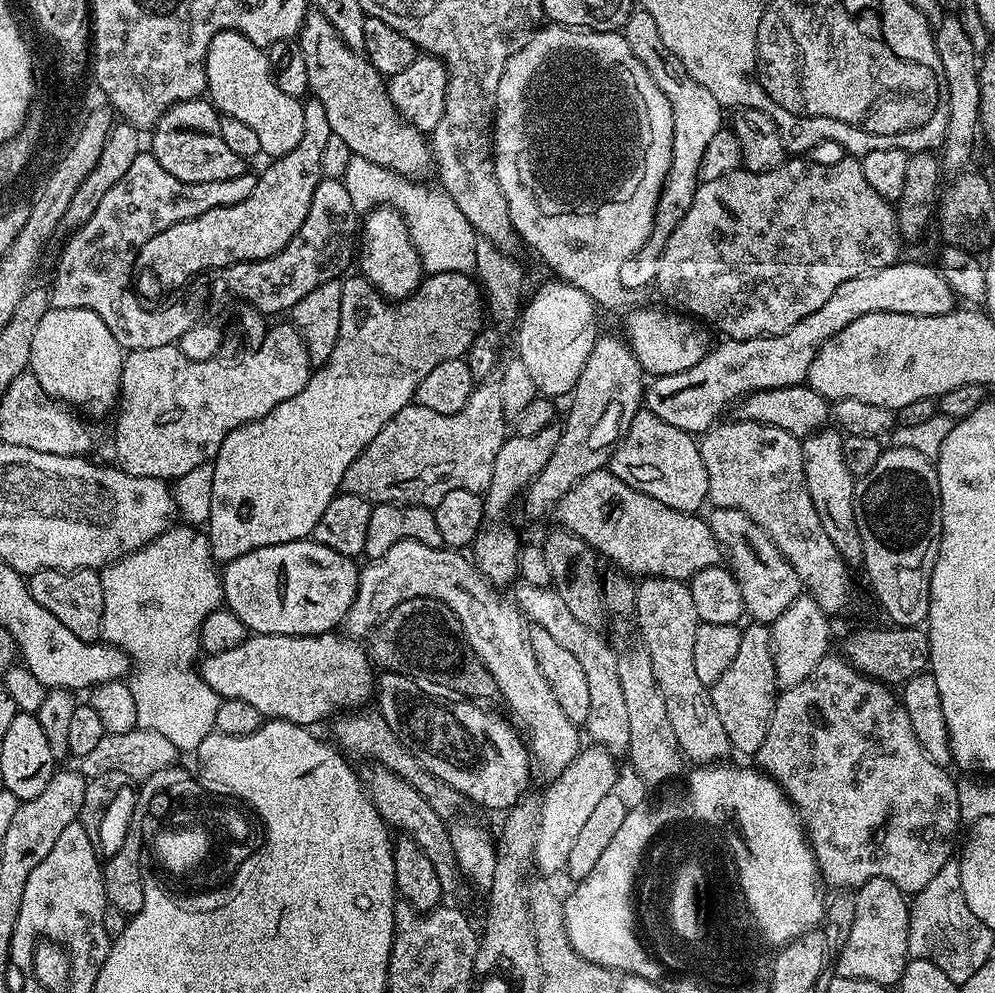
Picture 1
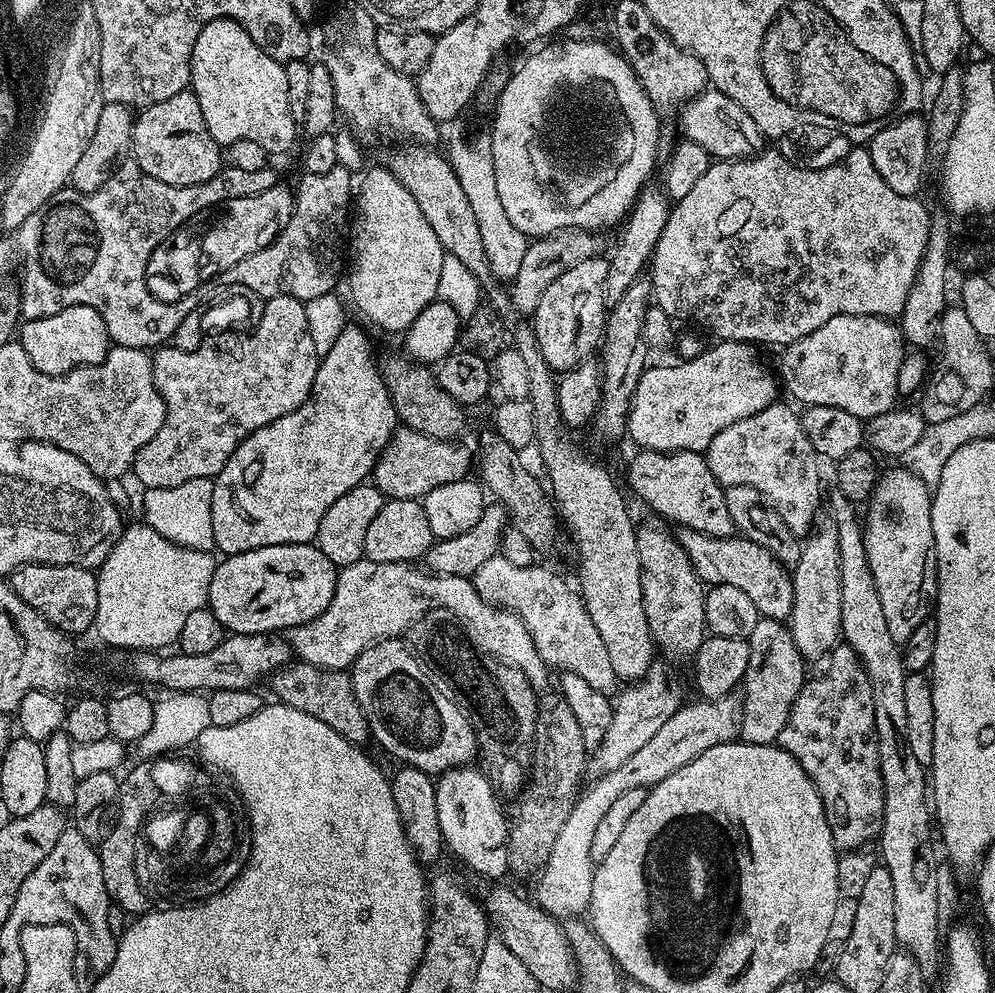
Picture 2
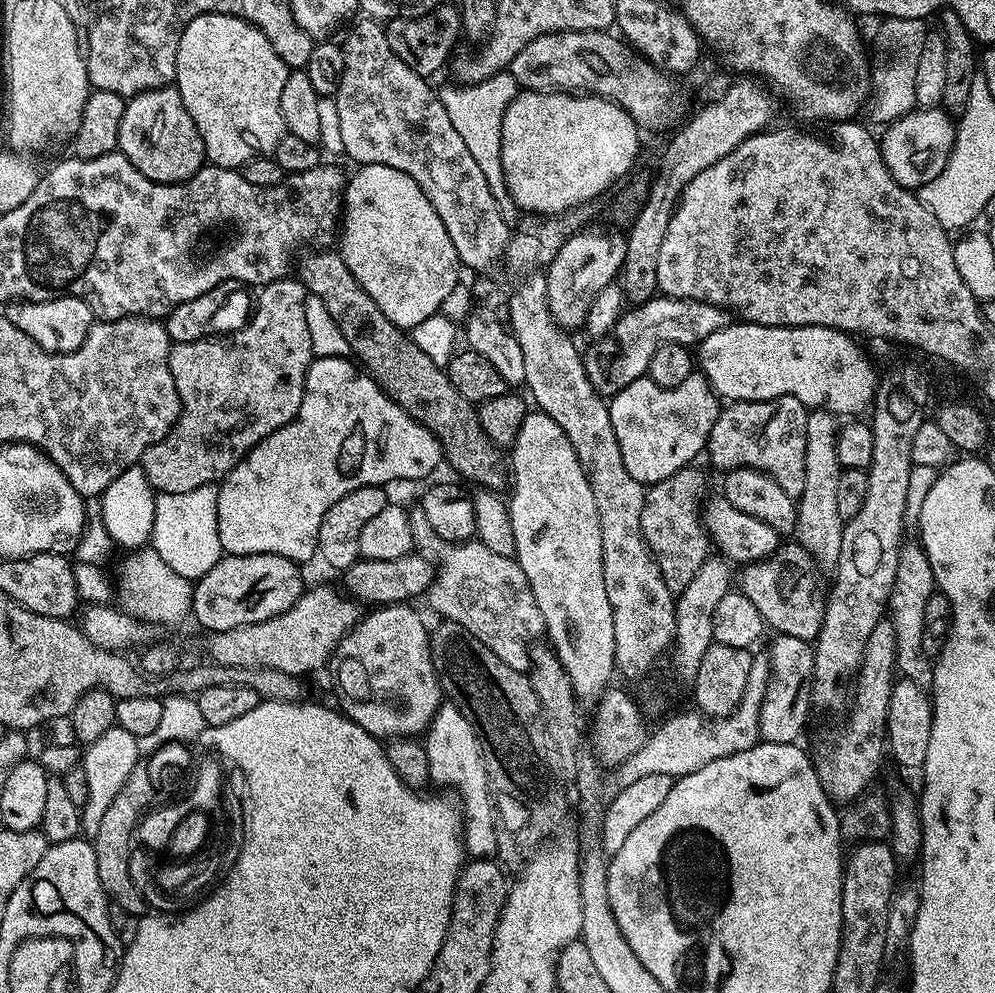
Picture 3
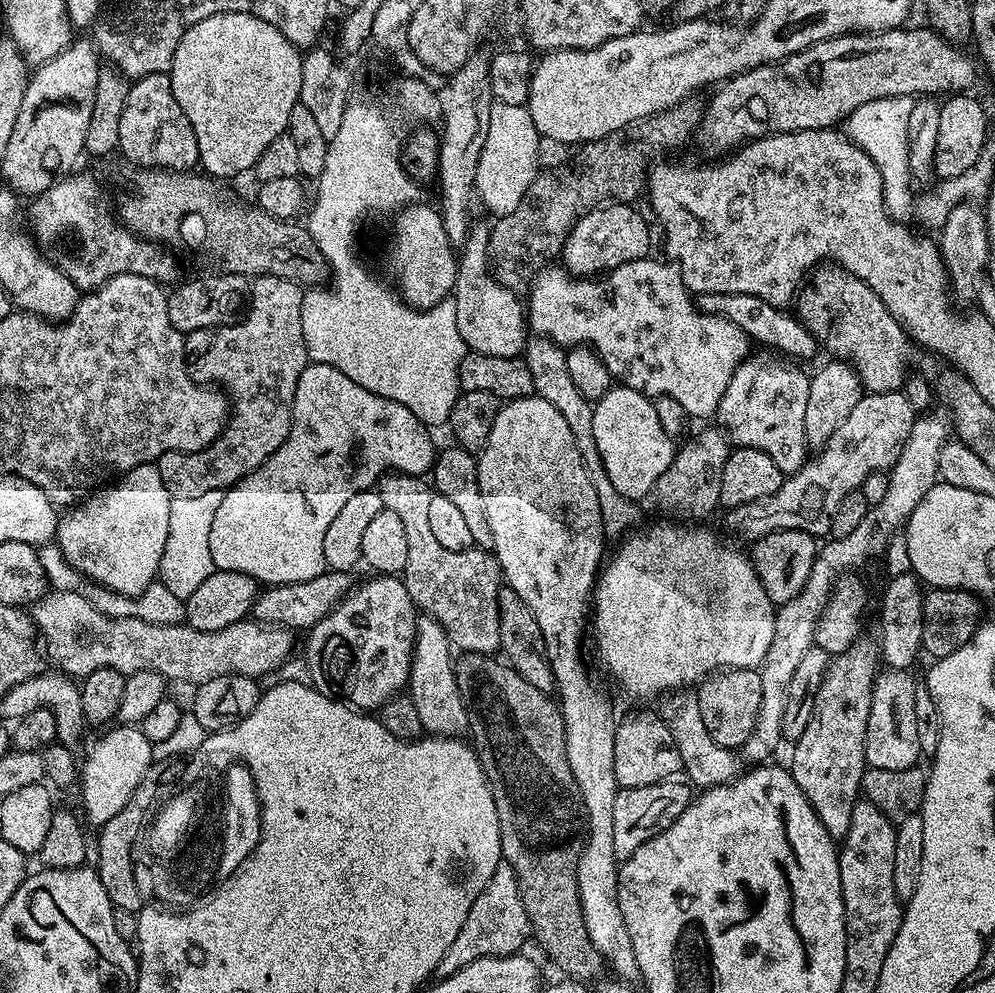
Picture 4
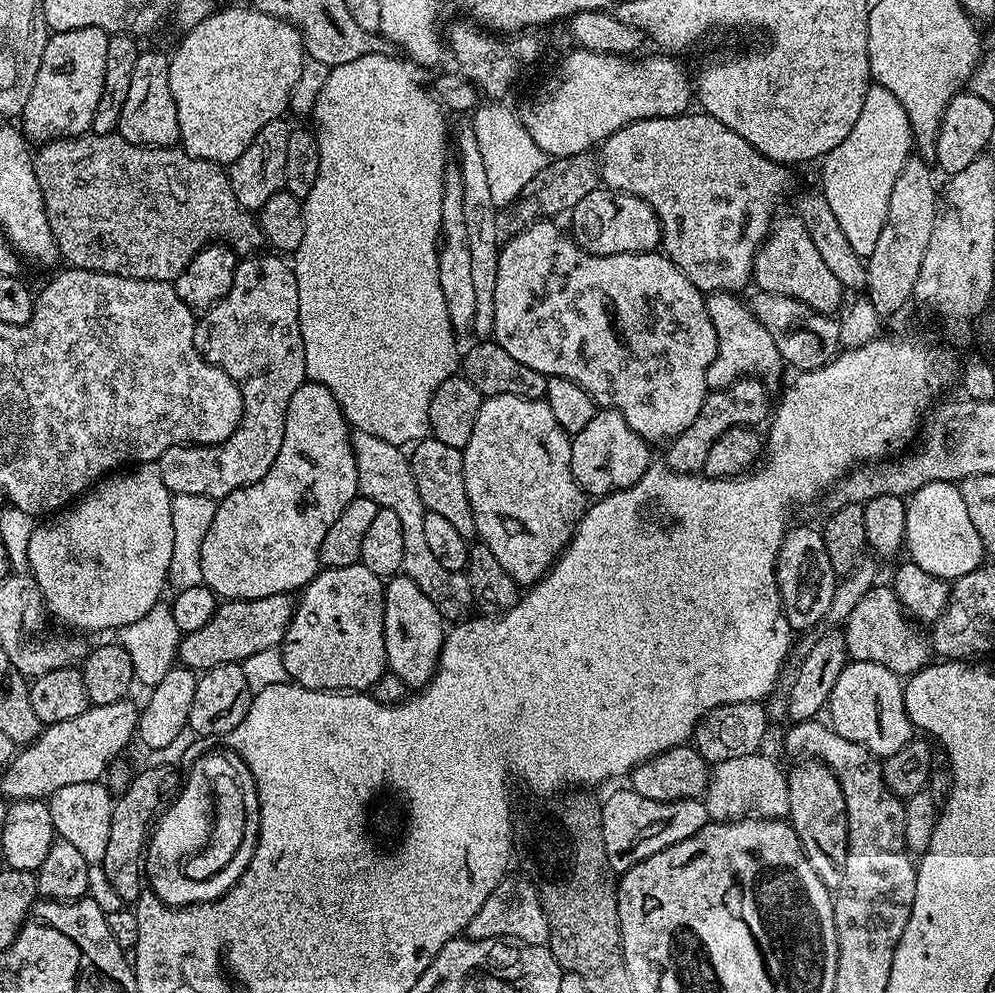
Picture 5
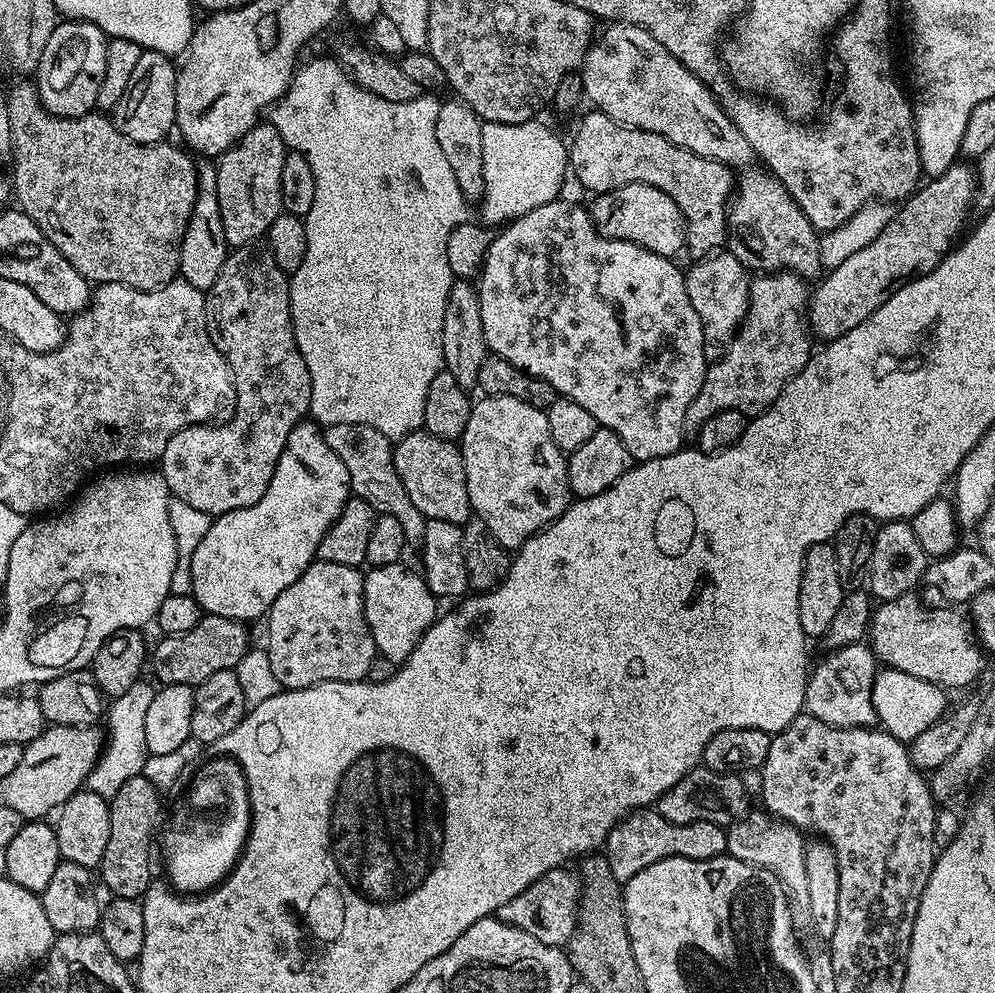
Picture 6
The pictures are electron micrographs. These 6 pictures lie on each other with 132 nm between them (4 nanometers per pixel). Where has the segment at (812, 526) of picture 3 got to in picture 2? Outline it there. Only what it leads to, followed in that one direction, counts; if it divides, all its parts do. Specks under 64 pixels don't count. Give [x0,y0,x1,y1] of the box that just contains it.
[786,519,842,662]

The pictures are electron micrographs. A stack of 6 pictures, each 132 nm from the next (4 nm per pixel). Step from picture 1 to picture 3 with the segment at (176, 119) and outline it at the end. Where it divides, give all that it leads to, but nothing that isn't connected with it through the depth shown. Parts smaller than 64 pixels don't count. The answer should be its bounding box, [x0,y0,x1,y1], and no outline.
[118,86,206,184]

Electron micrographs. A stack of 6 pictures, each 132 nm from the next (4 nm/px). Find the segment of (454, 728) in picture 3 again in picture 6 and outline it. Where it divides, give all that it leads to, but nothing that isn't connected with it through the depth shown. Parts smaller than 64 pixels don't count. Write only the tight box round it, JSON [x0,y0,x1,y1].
[364,562,438,666]

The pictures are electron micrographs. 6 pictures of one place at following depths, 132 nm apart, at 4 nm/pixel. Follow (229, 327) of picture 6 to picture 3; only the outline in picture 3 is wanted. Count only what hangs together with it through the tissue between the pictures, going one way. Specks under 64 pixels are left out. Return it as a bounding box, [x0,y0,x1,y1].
[138,278,314,494]

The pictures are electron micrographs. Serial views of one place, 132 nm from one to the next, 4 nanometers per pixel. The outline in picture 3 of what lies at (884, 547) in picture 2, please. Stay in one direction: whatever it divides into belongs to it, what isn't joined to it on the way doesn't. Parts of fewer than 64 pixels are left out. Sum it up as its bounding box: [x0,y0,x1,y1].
[887,543,937,690]

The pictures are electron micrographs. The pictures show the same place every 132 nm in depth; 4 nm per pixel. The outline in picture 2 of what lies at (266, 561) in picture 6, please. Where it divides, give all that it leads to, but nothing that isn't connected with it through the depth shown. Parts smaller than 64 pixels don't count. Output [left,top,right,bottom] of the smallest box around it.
[212,326,397,556]

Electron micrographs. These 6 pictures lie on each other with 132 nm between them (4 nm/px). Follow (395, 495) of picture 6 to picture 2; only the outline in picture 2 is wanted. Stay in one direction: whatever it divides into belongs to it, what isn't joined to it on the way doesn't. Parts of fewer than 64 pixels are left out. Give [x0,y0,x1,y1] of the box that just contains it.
[470,554,618,697]

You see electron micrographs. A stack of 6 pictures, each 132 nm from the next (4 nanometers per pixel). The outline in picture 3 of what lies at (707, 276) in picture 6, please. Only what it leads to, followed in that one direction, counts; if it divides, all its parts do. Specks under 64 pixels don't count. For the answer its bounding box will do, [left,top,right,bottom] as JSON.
[706,398,809,498]

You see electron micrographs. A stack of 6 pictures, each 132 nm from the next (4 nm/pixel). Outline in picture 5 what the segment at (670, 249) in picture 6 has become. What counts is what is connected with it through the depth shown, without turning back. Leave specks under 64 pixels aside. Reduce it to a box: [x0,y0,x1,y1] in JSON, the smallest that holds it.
[570,186,661,256]

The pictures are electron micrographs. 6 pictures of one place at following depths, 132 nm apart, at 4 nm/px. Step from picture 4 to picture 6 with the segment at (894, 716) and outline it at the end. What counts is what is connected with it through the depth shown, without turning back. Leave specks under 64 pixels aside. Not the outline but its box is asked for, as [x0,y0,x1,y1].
[804,643,878,728]

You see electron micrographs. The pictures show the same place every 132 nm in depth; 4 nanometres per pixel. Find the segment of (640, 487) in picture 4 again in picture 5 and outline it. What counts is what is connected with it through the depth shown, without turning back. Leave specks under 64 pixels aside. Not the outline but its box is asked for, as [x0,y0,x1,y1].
[571,410,654,498]

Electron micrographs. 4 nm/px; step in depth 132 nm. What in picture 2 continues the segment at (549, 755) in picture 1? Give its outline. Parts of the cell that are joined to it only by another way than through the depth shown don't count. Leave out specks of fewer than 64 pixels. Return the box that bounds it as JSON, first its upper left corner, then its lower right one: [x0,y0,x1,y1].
[286,560,550,690]

